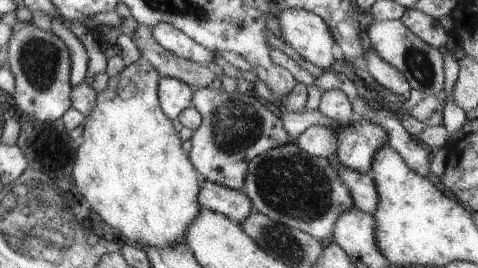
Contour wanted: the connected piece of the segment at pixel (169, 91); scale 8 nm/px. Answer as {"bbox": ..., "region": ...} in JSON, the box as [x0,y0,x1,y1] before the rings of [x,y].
{"bbox":[158,77,194,120],"region":[[[160,77],[158,98],[163,113],[174,120],[185,109],[192,105],[194,89],[177,78]]]}

